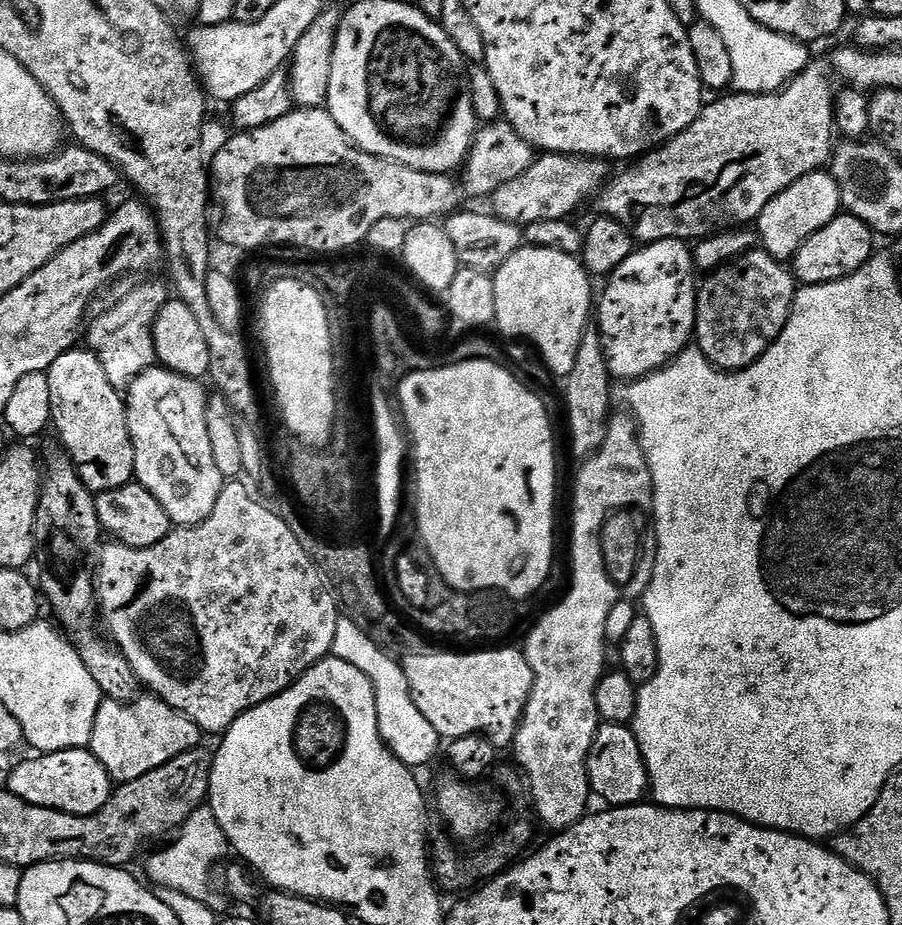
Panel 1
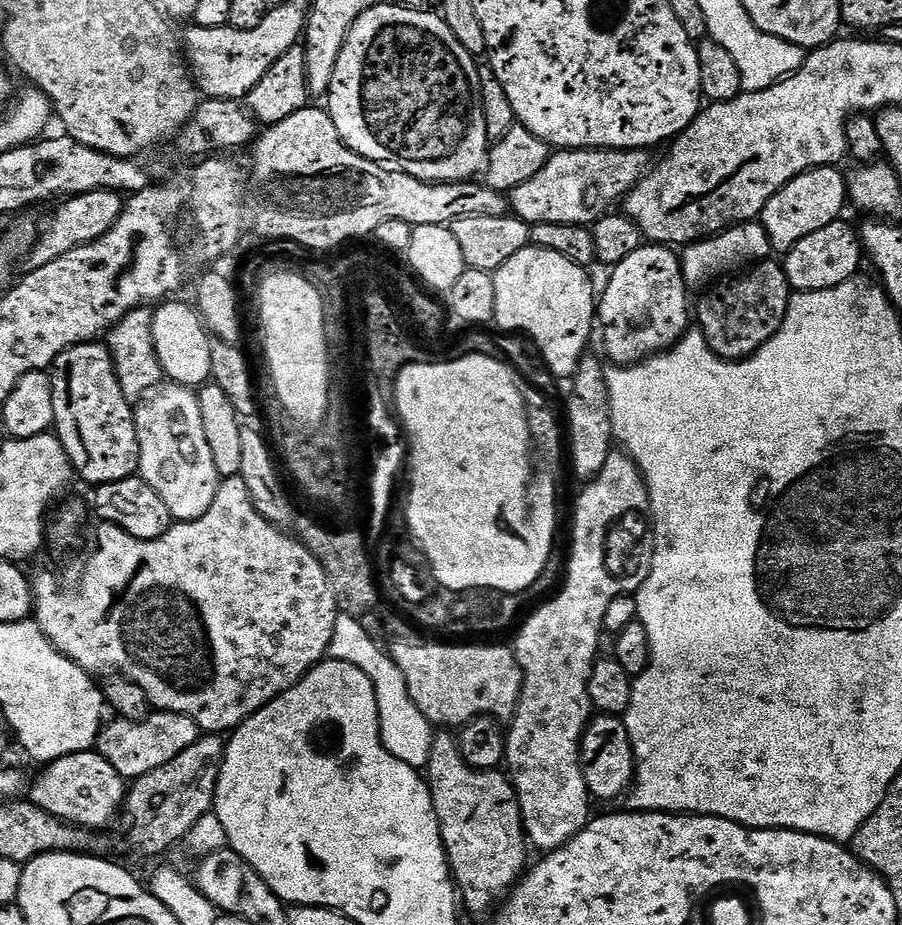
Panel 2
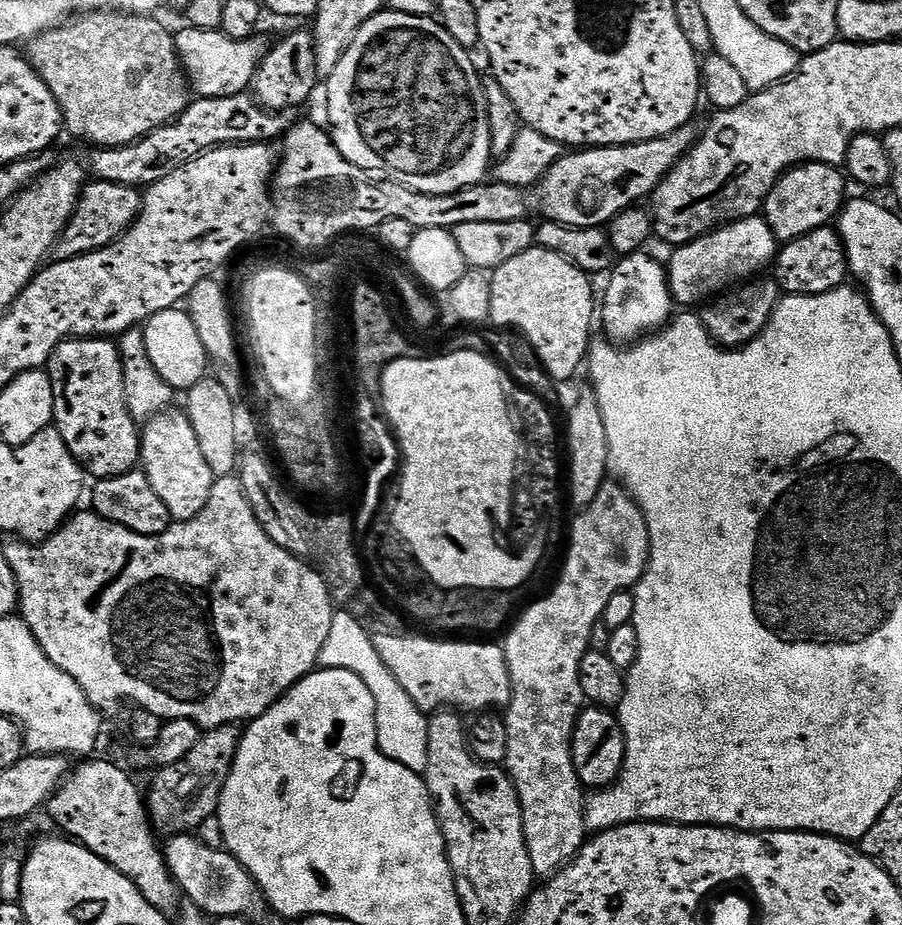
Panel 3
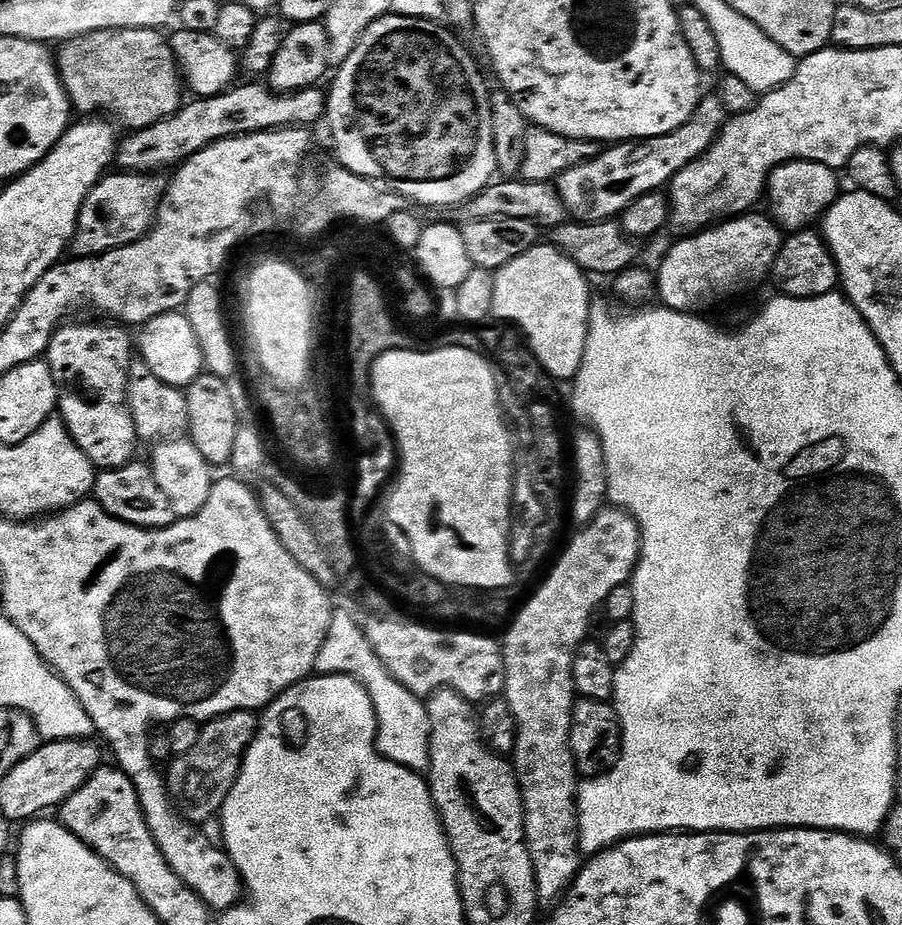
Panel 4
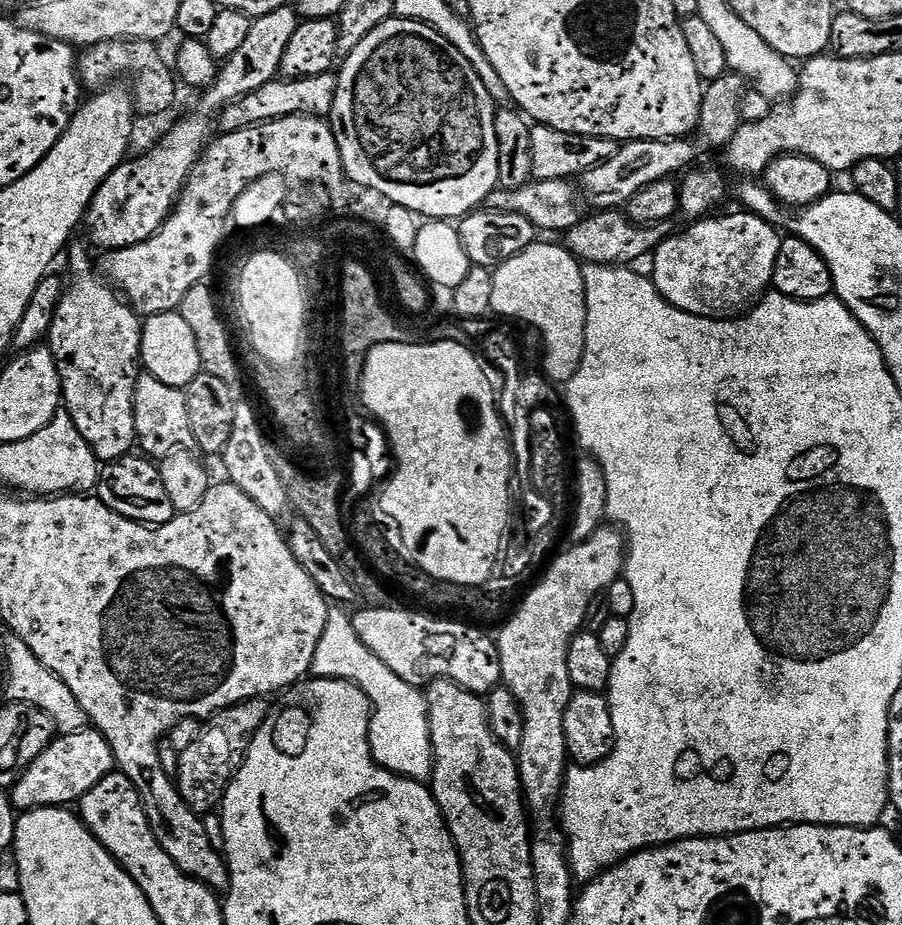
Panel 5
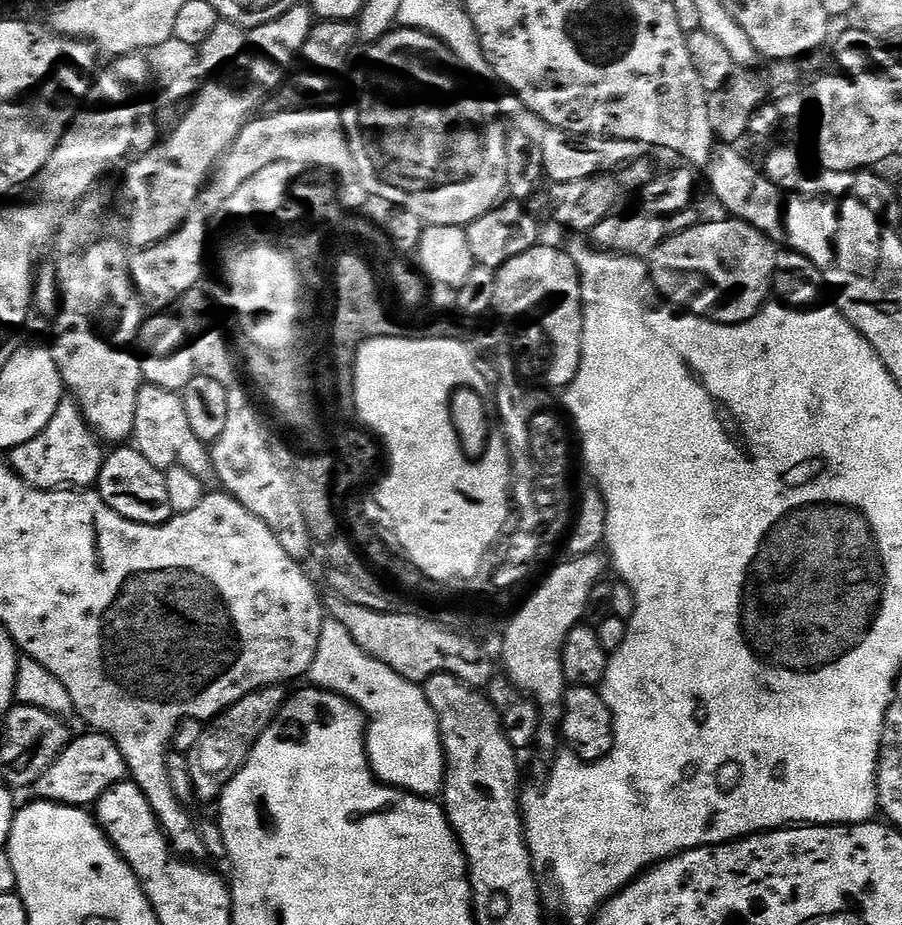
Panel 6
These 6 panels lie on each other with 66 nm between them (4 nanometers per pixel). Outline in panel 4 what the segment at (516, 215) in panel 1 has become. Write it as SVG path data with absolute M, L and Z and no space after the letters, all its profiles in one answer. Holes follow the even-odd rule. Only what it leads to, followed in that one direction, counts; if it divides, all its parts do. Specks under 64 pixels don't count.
M704 94L694 114L685 124L678 126L678 130L645 140L613 143L601 150L593 160L566 170L554 183L569 217L582 224L611 220L619 217L638 198L671 185L681 170L710 150L729 116L719 95Z

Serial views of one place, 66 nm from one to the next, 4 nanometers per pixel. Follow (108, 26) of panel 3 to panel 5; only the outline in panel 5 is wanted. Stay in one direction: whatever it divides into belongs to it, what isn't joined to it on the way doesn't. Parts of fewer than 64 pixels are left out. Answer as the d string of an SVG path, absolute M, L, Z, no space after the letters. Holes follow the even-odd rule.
M107 40L87 45L78 56L78 75L80 83L88 90L103 90L115 85L123 76L132 79L130 91L137 113L156 116L164 112L176 100L177 77L173 69L164 61L157 45L150 40Z

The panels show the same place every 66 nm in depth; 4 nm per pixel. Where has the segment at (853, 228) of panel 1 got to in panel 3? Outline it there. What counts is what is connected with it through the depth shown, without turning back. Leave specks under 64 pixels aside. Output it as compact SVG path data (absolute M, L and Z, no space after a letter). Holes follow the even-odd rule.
M835 227L810 230L802 238L787 241L777 251L774 261L774 279L780 285L781 293L789 296L817 296L835 288L845 287L849 279L848 255L839 231Z

